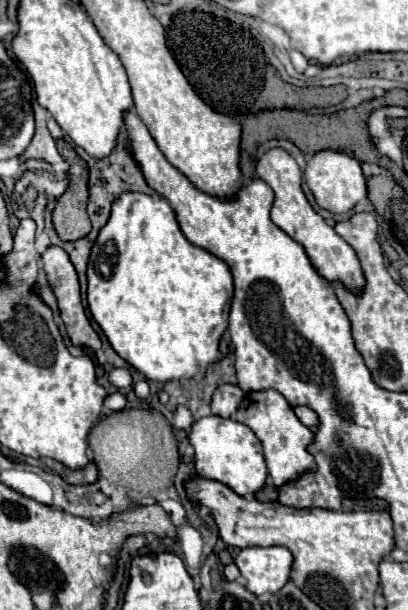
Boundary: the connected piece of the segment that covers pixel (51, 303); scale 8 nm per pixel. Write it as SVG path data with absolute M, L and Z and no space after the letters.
M34 285L34 291L40 295L40 299L54 311L54 313L58 313L58 307L56 307L56 297L54 297L54 293L52 293L52 289L46 285L46 287L38 287L38 285Z

